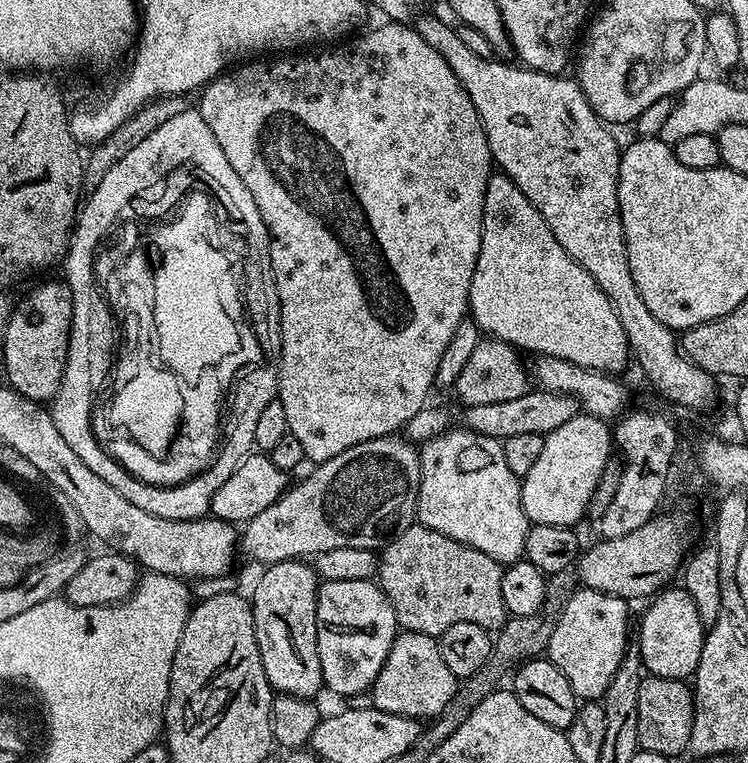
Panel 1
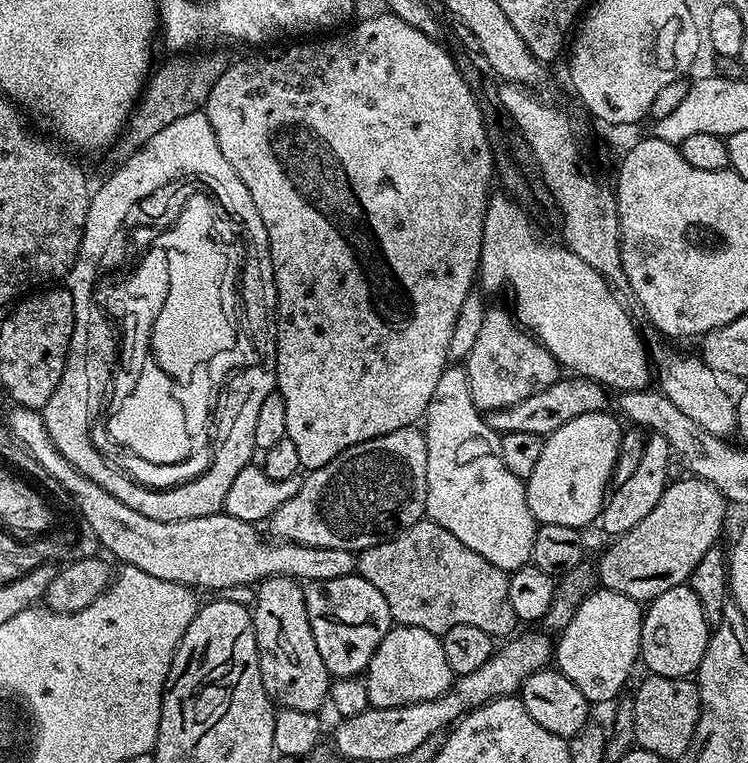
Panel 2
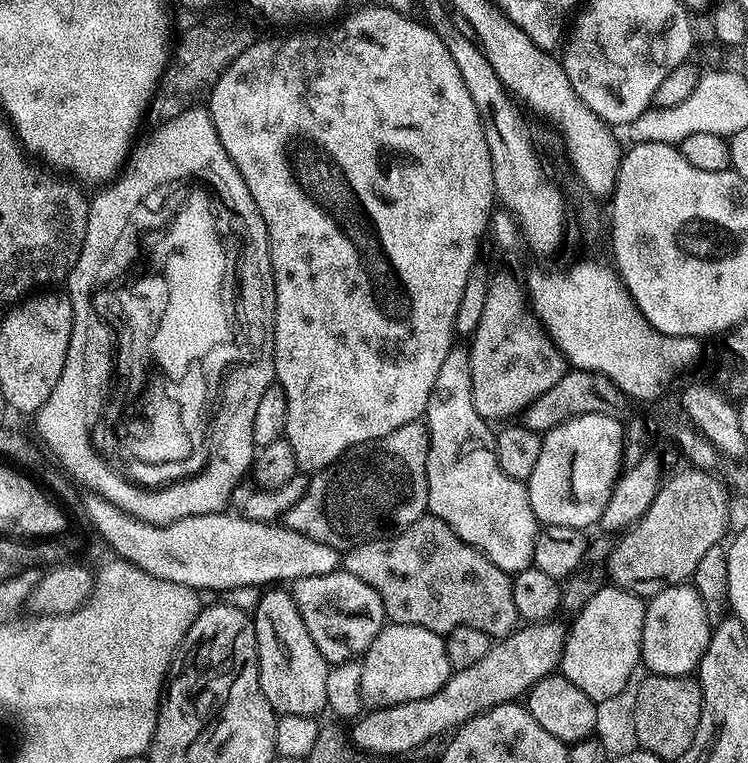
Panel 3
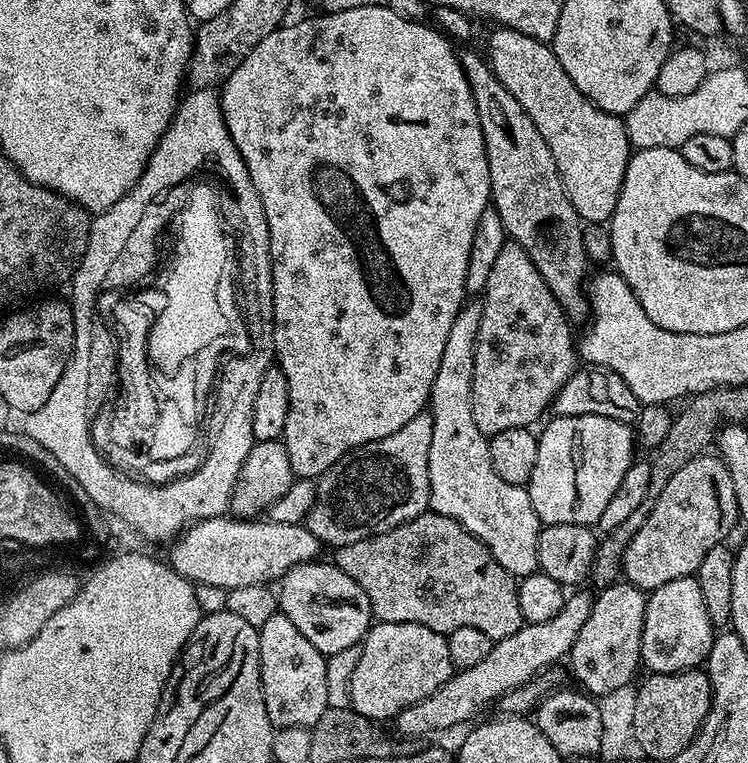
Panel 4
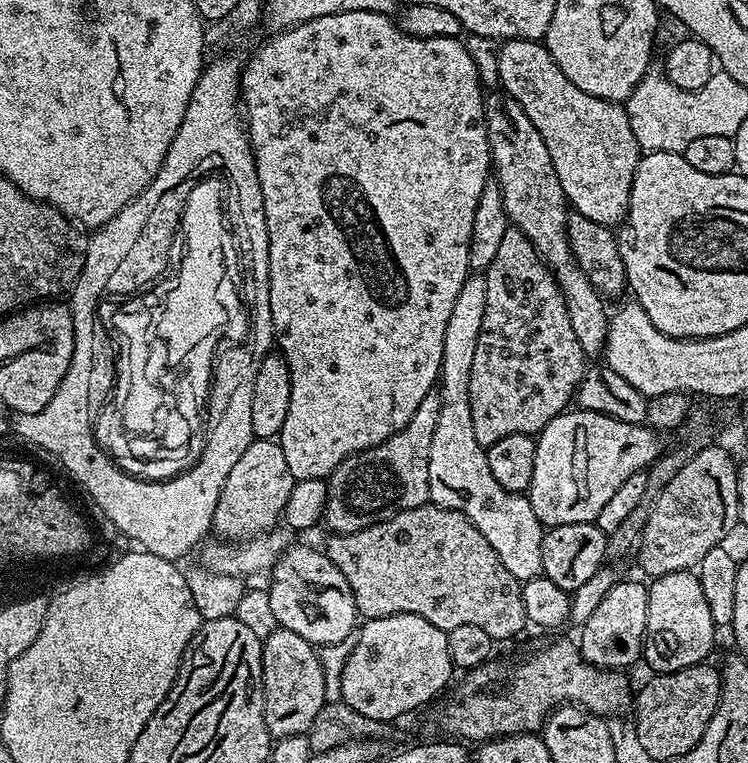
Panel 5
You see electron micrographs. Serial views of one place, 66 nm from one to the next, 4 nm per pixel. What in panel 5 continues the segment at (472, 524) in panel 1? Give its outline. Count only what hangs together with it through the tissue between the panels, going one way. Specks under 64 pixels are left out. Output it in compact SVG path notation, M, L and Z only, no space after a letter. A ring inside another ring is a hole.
M480 274L469 275L468 281L458 290L458 298L454 302L454 310L450 310L450 318L446 321L446 334L442 338L442 366L438 391L440 394L440 413L438 427L434 429L434 439L430 442L430 490L428 499L440 508L458 510L466 514L478 530L482 530L482 538L494 546L494 554L502 558L502 566L514 574L518 581L532 580L542 573L542 538L546 528L534 514L532 504L527 495L518 492L507 492L498 486L498 478L490 474L490 462L485 445L474 438L474 418L470 418L470 370L474 366L474 349L478 347L478 334L482 330L482 314L486 314L486 282Z

